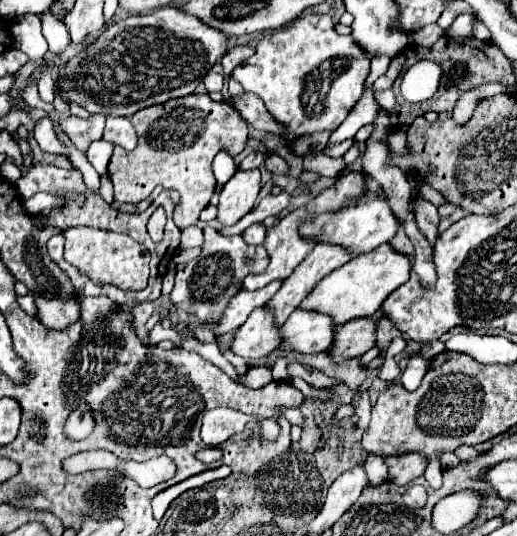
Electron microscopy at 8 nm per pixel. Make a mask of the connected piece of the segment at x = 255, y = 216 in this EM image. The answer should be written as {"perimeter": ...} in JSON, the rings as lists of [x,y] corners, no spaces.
{"perimeter":[[[280,193],[278,197],[264,197],[256,209],[252,209],[248,215],[244,215],[233,226],[223,227],[219,232],[222,235],[241,235],[246,227],[250,227],[252,223],[262,223],[266,217],[278,215],[288,203],[290,203],[288,193]]]}

